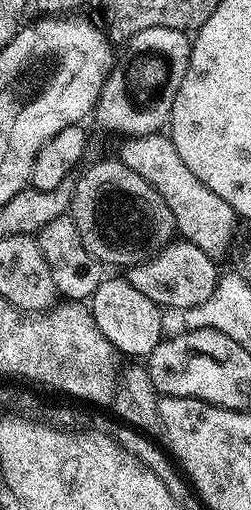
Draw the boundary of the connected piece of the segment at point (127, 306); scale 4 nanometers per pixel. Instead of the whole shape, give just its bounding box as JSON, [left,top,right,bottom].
[89,277,165,359]

